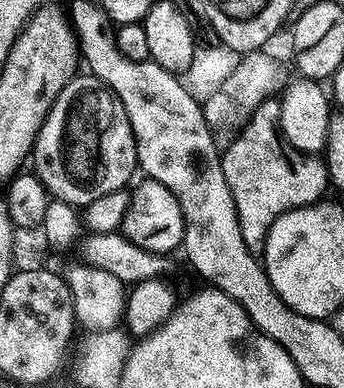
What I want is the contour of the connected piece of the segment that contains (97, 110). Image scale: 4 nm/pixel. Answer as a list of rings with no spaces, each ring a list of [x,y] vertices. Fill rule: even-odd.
[[[80,72],[71,78],[62,92],[58,92],[41,130],[36,133],[30,166],[53,199],[68,202],[77,208],[86,208],[91,202],[110,192],[125,189],[129,185],[127,182],[133,181],[132,173],[137,173],[138,170],[136,137],[126,116],[126,108],[122,108],[113,90],[109,90],[90,72]]]

